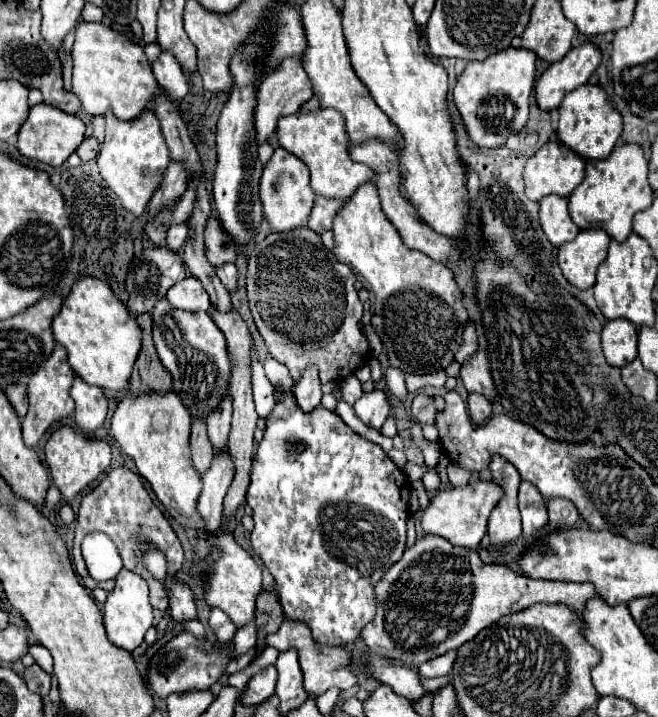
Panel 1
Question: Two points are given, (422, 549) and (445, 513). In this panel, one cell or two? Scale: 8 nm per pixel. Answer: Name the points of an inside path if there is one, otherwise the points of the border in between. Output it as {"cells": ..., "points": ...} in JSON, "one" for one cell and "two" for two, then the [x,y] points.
{"cells":"two","points":[[426,534],[440,536],[441,538],[446,539],[446,541],[449,541],[452,545],[458,547],[466,547],[466,549],[475,550],[479,549]]}

